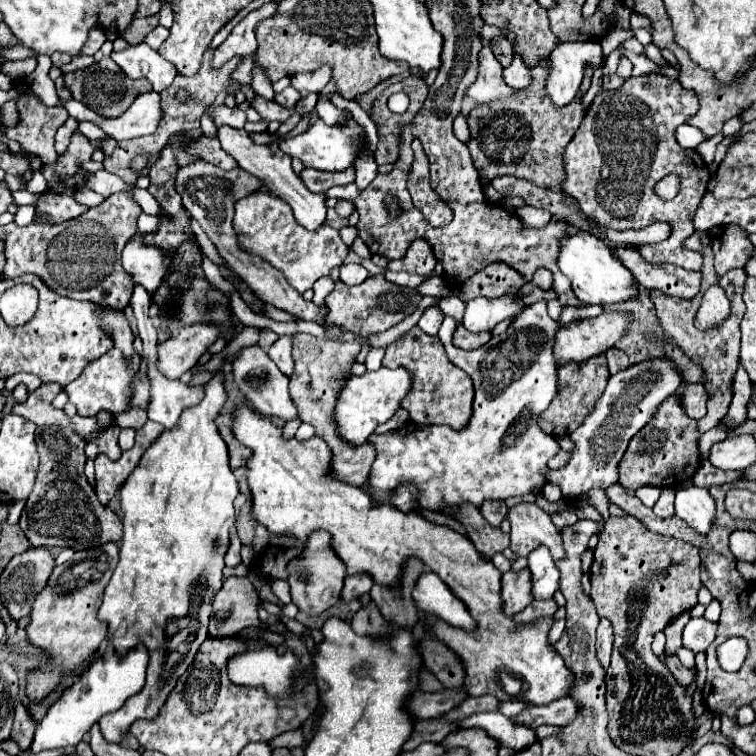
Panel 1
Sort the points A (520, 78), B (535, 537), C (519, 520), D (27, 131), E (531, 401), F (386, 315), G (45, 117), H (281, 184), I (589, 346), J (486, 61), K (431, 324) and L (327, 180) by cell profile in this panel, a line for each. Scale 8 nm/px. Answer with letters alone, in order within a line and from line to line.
A
B C
D G
E
F
H
I
J
K
L

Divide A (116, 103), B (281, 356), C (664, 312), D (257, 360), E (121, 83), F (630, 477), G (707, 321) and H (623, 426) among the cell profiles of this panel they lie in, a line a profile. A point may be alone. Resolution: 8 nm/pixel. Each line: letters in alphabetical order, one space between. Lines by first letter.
A E
B
C
D
F
G
H

